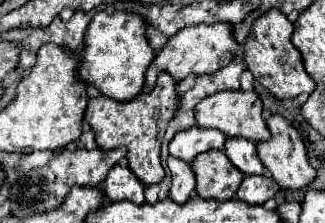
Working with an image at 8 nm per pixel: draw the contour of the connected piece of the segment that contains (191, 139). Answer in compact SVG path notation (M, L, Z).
M194 125L194 127L174 135L174 139L170 141L170 155L178 157L186 163L192 163L194 157L204 151L224 149L224 141L226 141L226 137L220 131L200 129Z

